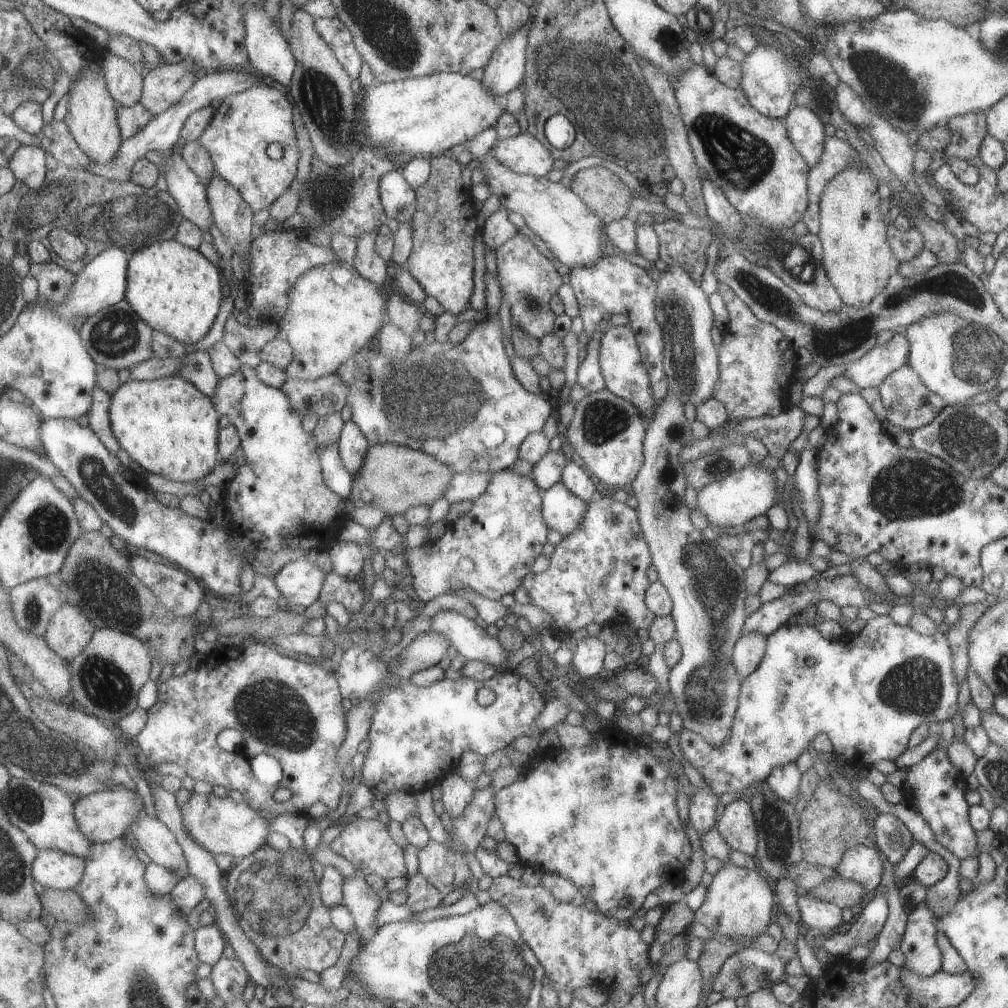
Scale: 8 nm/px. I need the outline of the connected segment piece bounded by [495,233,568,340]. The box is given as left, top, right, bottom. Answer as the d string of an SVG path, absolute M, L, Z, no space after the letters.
M517 233L496 251L497 278L506 301L510 305L512 320L515 320L532 337L542 340L553 335L555 330L555 312L551 310L551 298L558 294L561 285L568 281L559 274L555 264L543 256L543 252L533 244L530 236Z

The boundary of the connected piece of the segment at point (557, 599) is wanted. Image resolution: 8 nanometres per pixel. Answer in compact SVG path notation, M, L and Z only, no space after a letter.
M595 496L586 504L586 512L578 529L564 537L554 549L550 550L551 565L543 573L529 573L524 578L522 586L530 597L529 604L538 606L551 616L554 623L531 631L538 638L543 630L561 628L567 632L575 632L578 628L597 623L618 627L622 624L637 628L648 628L655 615L645 606L644 592L647 588L647 566L651 557L648 546L638 521L638 511L626 503L614 499L613 496Z

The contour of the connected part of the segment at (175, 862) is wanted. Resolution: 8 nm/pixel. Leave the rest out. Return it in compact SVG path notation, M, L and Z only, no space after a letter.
M143 807L136 820L129 825L128 832L131 832L145 854L160 865L177 871L182 878L191 875L187 857L177 835L161 818L151 816Z

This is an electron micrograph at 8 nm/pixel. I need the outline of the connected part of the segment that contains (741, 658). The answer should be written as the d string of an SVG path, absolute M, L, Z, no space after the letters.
M758 632L743 633L735 643L732 660L740 678L751 674L763 658L766 649L766 636Z

